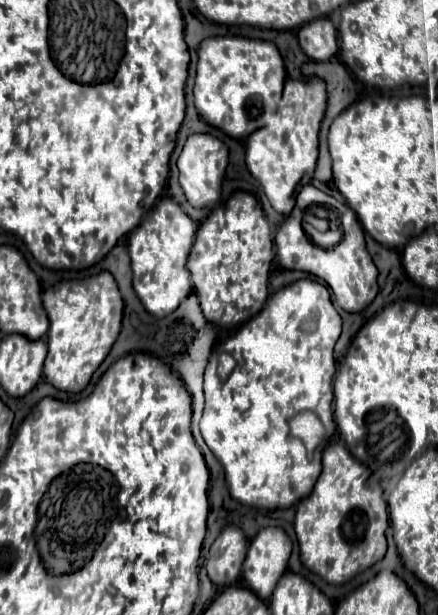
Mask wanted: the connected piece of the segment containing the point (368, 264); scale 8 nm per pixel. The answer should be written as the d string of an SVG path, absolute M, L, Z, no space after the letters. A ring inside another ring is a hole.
M305 184L301 188L301 192L297 194L297 202L295 202L295 208L293 212L289 214L289 218L285 218L285 222L279 226L277 234L275 234L275 248L277 248L277 258L279 258L279 264L283 268L289 268L289 270L305 270L305 272L311 272L319 278L323 278L333 294L335 294L335 302L347 310L347 312L361 312L377 294L377 268L365 248L365 238L363 238L363 228L355 216L355 212L335 200L333 196L317 190L313 184ZM311 204L321 204L321 206L333 206L337 208L339 212L339 222L341 222L341 230L343 230L343 236L341 236L341 242L335 244L333 248L321 248L317 246L305 232L303 232L303 226L301 226L301 220L303 220L303 212L307 206Z

